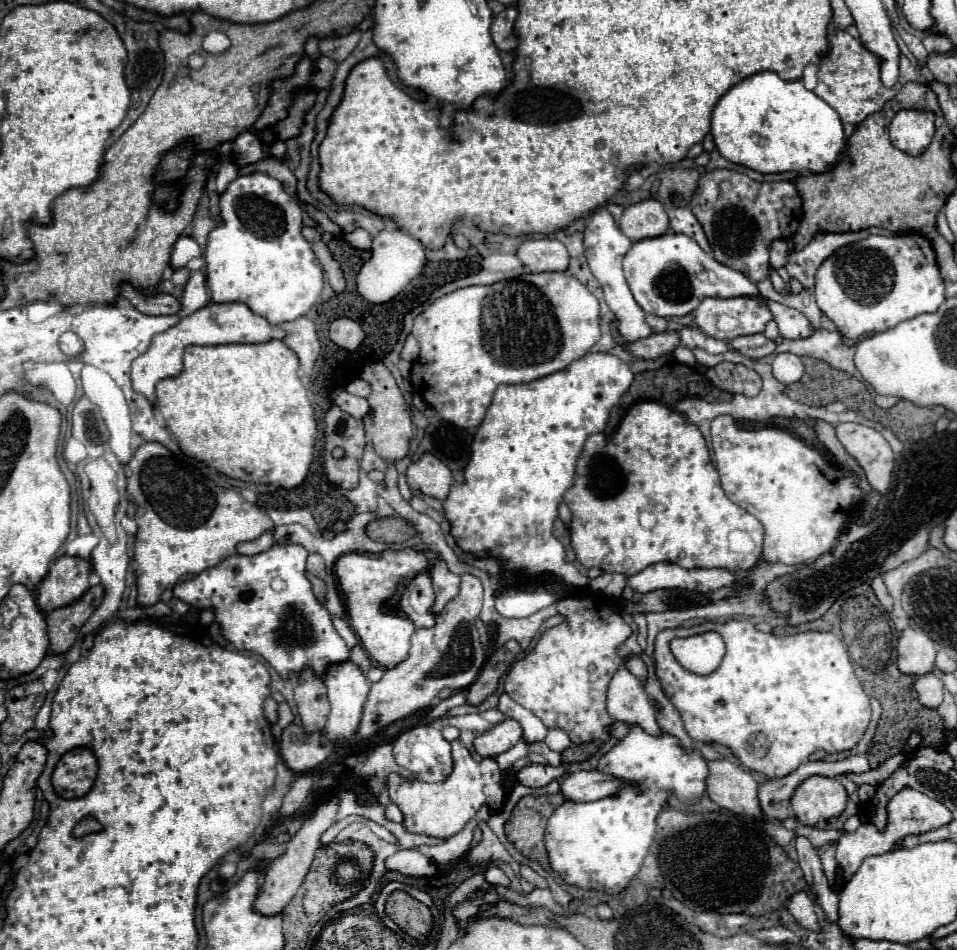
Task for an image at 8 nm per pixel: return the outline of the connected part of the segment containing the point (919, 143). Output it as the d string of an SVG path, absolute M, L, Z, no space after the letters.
M900 110L890 124L892 144L908 154L922 154L934 138L934 118L926 110Z

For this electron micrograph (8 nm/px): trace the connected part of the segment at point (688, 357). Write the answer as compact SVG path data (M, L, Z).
M678 346L676 350L674 350L674 356L676 356L676 360L678 362L682 362L682 364L686 364L686 366L692 366L692 368L696 368L696 358L694 358L694 352L692 350L688 350L688 348L682 348L682 346Z

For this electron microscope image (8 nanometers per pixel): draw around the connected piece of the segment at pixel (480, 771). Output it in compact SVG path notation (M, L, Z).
M462 740L452 742L452 758L454 770L450 772L448 780L426 784L420 780L404 780L400 774L390 774L386 780L390 800L400 808L404 814L404 828L412 834L426 834L432 838L450 838L458 834L482 806L490 810L500 810L504 804L504 790L502 790L502 776L498 762L494 758L482 758L476 762Z

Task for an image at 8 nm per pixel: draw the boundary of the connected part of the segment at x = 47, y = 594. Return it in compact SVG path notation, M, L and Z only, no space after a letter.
M60 556L50 566L38 592L38 606L50 612L76 602L88 590L88 574L92 566L78 556Z

